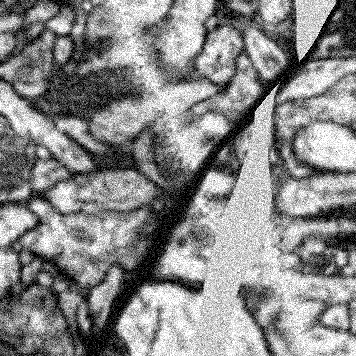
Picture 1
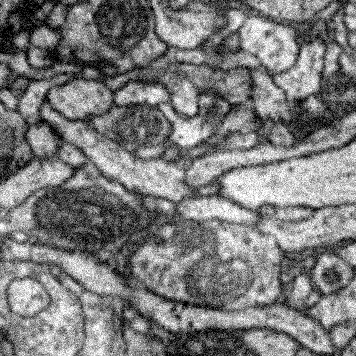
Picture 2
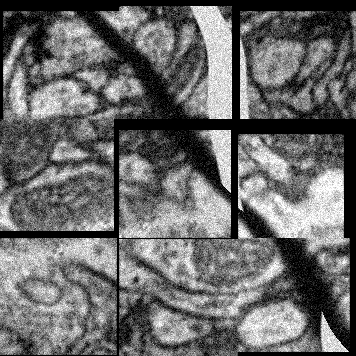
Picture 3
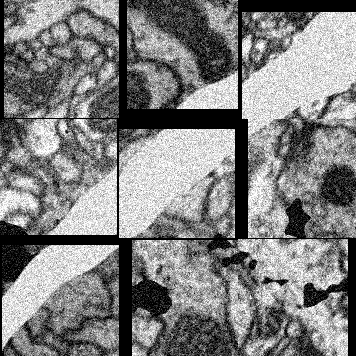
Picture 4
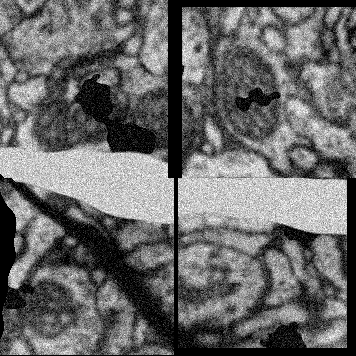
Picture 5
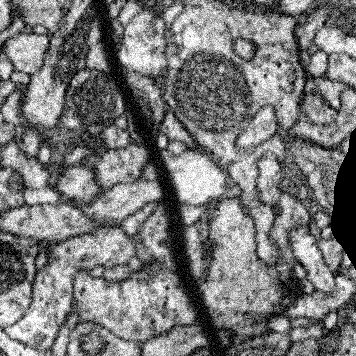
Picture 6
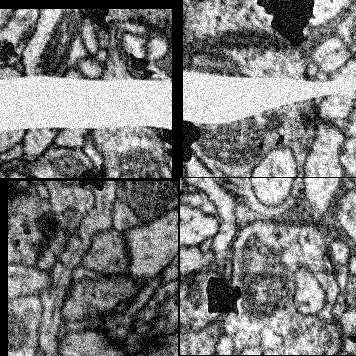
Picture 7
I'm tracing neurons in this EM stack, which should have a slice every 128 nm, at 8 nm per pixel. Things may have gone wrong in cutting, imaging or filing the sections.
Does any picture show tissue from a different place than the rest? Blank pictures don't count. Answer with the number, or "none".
4

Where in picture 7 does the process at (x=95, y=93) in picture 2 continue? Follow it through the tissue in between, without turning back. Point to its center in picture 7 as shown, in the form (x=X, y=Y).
(x=1, y=136)

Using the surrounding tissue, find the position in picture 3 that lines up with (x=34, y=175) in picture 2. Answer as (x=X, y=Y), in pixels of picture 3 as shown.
(x=7, y=172)

